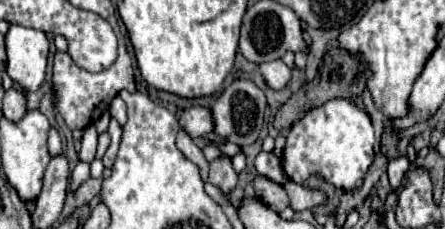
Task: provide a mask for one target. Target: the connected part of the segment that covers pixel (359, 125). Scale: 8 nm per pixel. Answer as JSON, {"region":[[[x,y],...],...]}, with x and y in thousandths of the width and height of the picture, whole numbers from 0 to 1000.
{"region":[[[746,432],[724,467],[692,485],[670,537],[661,537],[643,642],[638,642],[638,747],[665,790],[683,799],[697,764],[715,755],[733,790],[778,834],[804,825],[827,729],[840,703],[840,563],[827,493],[791,441]]]}

